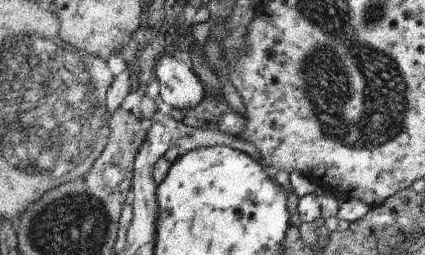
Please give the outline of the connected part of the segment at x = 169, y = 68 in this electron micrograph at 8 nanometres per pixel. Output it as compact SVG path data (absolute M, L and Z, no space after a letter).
M169 48L161 57L157 57L154 69L160 84L160 97L172 108L187 111L199 105L206 95L206 88L199 77L195 75L192 66L187 66L177 56L174 57Z

